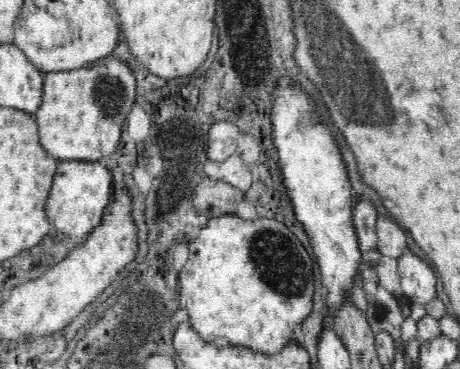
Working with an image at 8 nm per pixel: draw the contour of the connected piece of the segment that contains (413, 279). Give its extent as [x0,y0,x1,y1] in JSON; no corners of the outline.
[398,249,436,306]

